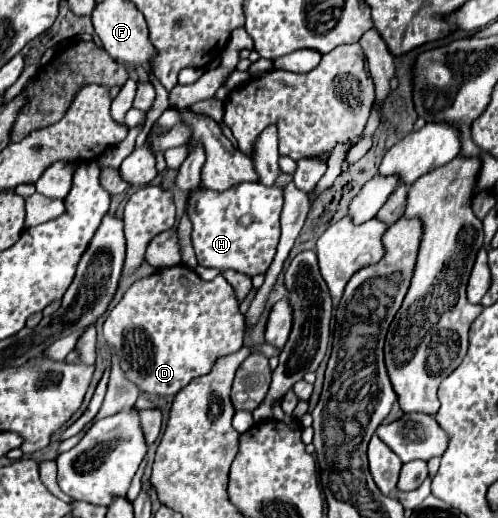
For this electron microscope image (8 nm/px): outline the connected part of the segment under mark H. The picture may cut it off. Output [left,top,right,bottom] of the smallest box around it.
[188,173,292,277]

